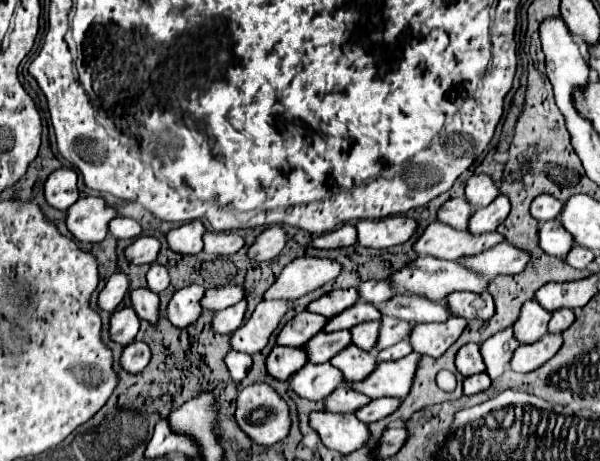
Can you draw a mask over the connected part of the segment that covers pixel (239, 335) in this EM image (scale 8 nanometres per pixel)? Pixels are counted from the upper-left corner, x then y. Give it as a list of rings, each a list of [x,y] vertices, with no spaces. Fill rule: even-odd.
[[[286,300],[260,302],[254,308],[252,316],[236,332],[232,332],[230,348],[236,352],[246,352],[246,354],[260,352],[266,346],[270,334],[278,328],[278,322],[286,310],[288,310]]]

